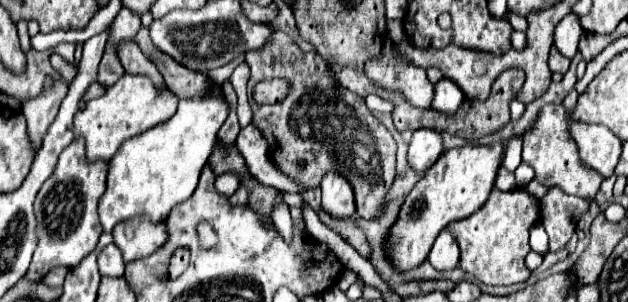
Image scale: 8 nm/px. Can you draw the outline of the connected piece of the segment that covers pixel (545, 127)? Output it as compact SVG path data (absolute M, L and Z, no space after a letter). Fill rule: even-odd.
M544 106L536 124L524 134L522 160L534 168L536 180L540 184L558 186L568 194L594 198L603 177L597 171L581 164L576 142L570 138L566 122L568 122L568 118L566 118L564 106Z

